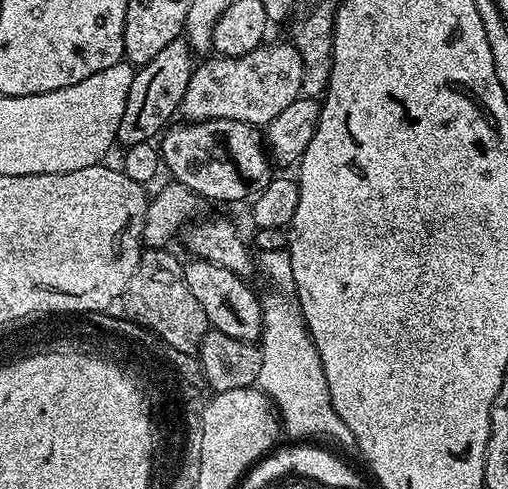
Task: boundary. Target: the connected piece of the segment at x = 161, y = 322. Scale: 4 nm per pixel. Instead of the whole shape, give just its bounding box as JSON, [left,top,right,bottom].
[120,248,212,355]

